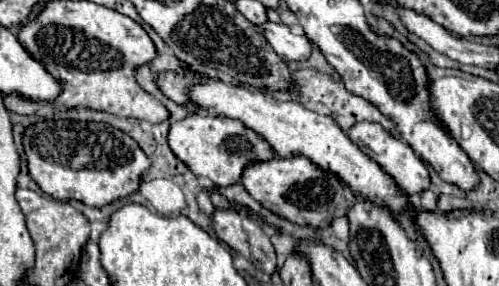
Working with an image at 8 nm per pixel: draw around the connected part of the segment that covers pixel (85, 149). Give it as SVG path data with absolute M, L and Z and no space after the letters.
M40 120L22 134L30 178L54 200L78 200L86 206L104 206L138 190L140 176L150 160L122 130L102 122Z

